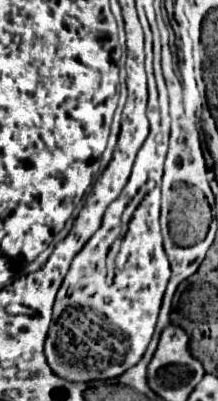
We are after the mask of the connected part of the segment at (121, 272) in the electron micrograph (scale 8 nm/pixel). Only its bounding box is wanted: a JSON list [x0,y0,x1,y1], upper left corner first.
[46,186,170,382]

